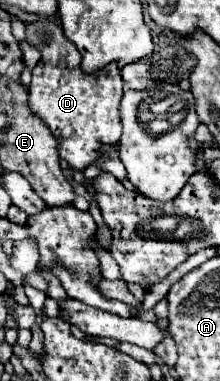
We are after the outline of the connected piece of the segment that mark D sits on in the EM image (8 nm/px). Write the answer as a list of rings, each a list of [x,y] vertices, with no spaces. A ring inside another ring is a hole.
[[[40,16],[36,22],[26,24],[26,42],[36,44],[42,52],[42,60],[32,68],[30,108],[56,136],[60,158],[82,170],[98,158],[102,144],[118,144],[120,140],[122,122],[118,106],[124,94],[120,70],[116,64],[108,64],[98,72],[86,74],[80,68],[80,52],[66,38],[58,16]],[[66,128],[70,128],[68,136]]]

